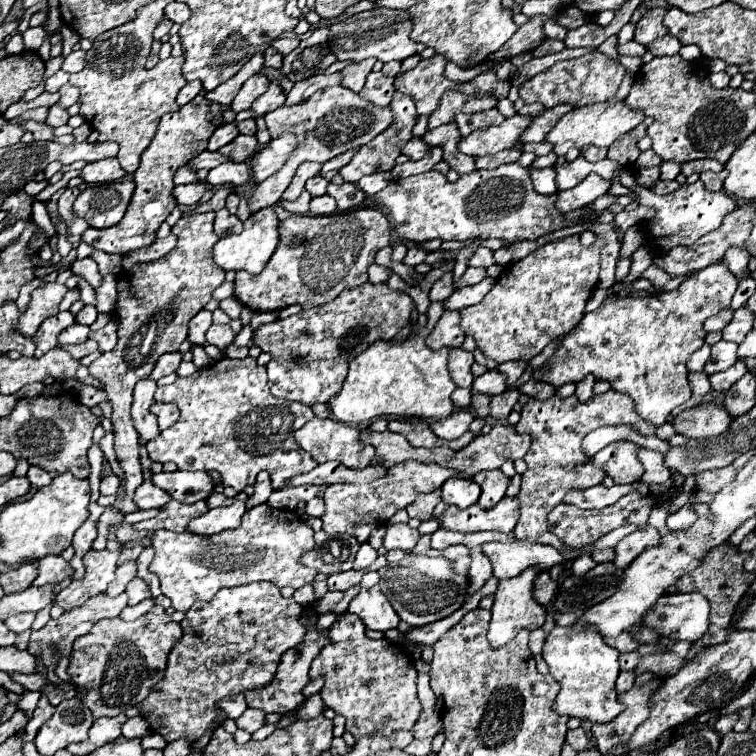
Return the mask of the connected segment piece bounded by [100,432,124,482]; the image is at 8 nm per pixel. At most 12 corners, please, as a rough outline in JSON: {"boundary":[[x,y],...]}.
{"boundary":[[113,432],[105,433],[100,448],[113,473],[123,482],[124,473],[115,455]]}

